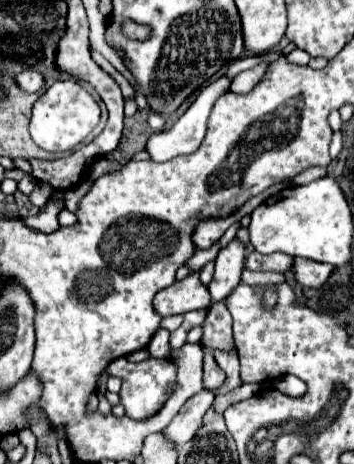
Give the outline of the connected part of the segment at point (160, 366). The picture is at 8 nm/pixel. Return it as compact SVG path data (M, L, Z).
M116 359L106 367L106 373L110 376L122 377L122 405L126 407L126 415L132 419L146 419L154 415L166 401L166 389L176 389L176 367L168 359L146 359L142 363L130 363L128 359Z

